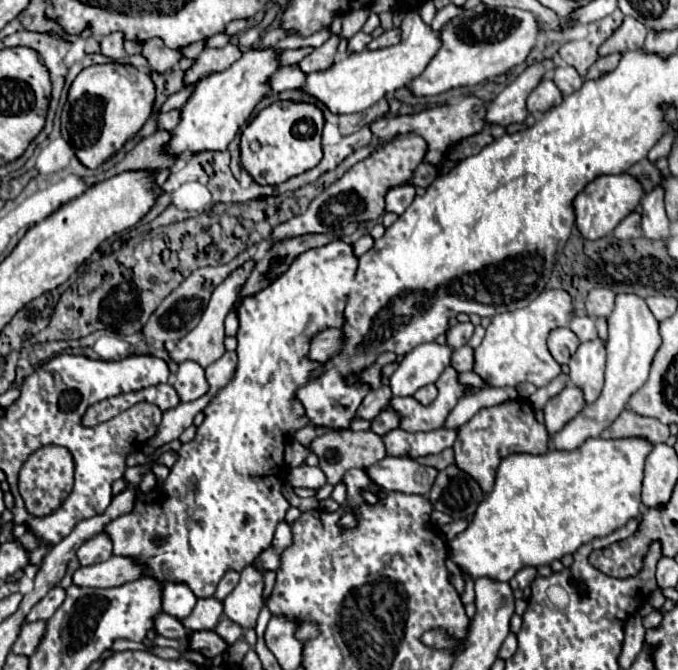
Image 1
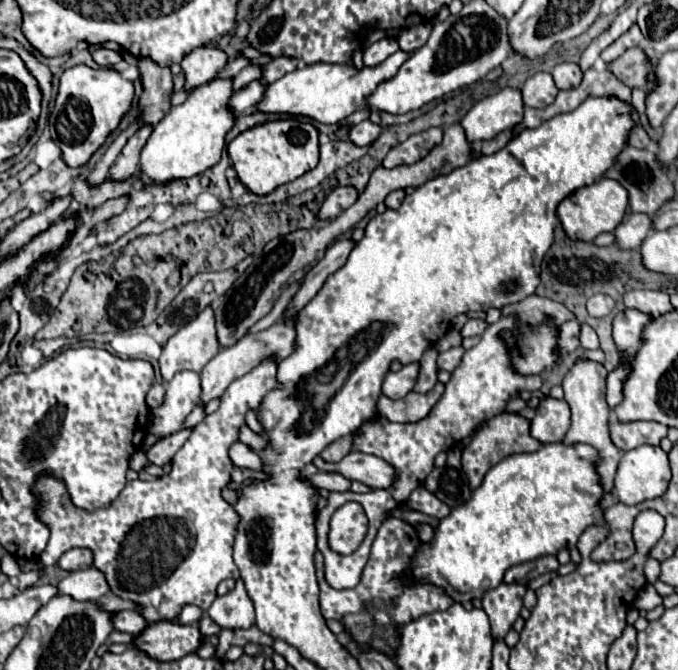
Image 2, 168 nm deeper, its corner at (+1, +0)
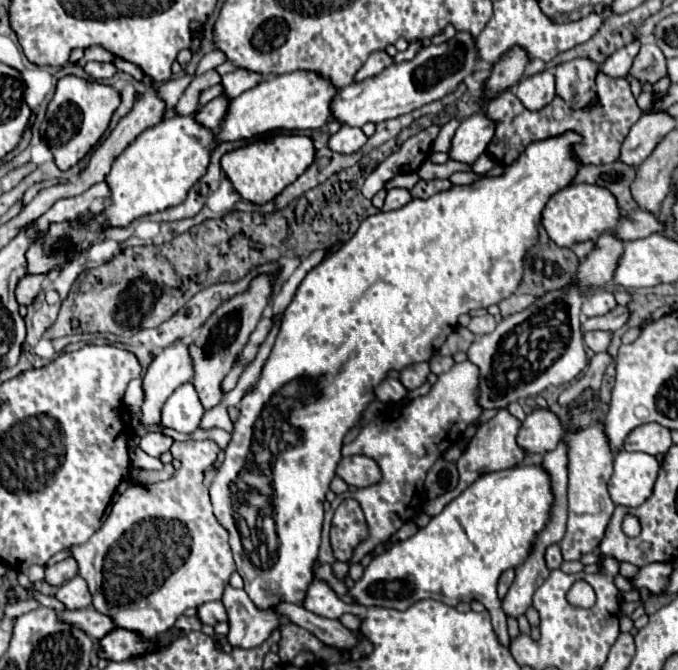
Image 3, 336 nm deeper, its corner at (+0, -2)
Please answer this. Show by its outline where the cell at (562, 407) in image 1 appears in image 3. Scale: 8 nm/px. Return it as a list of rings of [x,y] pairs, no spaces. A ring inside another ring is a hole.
[[[534,409],[524,421],[518,431],[518,445],[524,453],[548,453],[552,451],[558,441],[562,439],[562,425],[560,419],[550,413],[548,409]]]

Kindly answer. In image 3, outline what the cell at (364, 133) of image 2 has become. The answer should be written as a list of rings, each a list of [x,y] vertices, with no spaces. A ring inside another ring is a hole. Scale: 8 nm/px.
[[[342,125],[338,133],[330,135],[328,147],[336,153],[356,153],[366,143],[366,135],[362,129],[352,129],[348,125]]]

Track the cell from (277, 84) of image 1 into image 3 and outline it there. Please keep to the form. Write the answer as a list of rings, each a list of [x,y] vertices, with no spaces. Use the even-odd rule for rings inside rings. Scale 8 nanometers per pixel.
[[[216,97],[210,103],[198,107],[196,113],[194,113],[194,119],[196,119],[198,125],[202,125],[210,131],[216,131],[220,127],[222,117],[224,117],[224,109],[228,109],[228,99],[226,97]]]

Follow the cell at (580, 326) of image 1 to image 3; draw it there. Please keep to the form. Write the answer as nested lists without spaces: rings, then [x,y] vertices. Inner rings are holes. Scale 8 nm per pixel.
[[[600,329],[598,331],[586,331],[584,333],[584,341],[594,353],[606,351],[610,341],[612,341],[612,331],[600,331]]]

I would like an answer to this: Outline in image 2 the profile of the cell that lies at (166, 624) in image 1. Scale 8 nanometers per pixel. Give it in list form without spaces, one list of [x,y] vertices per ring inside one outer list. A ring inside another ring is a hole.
[[[119,611],[115,615],[115,629],[117,631],[127,631],[133,635],[141,635],[149,627],[147,619],[137,613],[137,611]]]

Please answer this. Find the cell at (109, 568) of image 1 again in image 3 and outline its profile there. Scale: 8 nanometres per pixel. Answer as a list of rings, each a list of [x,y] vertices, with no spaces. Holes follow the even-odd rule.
[[[76,575],[74,579],[60,585],[56,599],[62,601],[66,605],[66,609],[84,609],[92,603],[88,587],[84,585],[84,579],[80,575]]]

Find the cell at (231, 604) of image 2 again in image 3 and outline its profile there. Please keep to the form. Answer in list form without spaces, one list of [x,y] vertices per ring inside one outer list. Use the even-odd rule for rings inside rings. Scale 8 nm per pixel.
[[[212,601],[198,607],[198,619],[206,625],[216,625],[216,621],[226,621],[228,617],[224,613],[224,605],[220,601]]]

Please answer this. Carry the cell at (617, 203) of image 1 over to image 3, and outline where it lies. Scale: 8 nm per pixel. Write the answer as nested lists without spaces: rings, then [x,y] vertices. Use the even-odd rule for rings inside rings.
[[[568,185],[550,197],[540,217],[548,237],[558,247],[572,247],[580,241],[596,241],[596,237],[600,237],[608,229],[608,225],[612,225],[612,221],[620,217],[620,213],[608,189],[600,189],[598,185]]]

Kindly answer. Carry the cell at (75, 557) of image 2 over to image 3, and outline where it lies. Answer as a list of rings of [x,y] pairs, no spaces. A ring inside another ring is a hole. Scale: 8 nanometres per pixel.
[[[74,559],[60,561],[60,563],[52,565],[52,567],[46,567],[44,571],[46,571],[44,581],[50,583],[50,585],[54,585],[54,587],[58,587],[58,585],[62,585],[64,581],[68,581],[68,579],[72,579],[72,577],[78,575],[78,573],[76,573],[76,561],[74,561]]]

